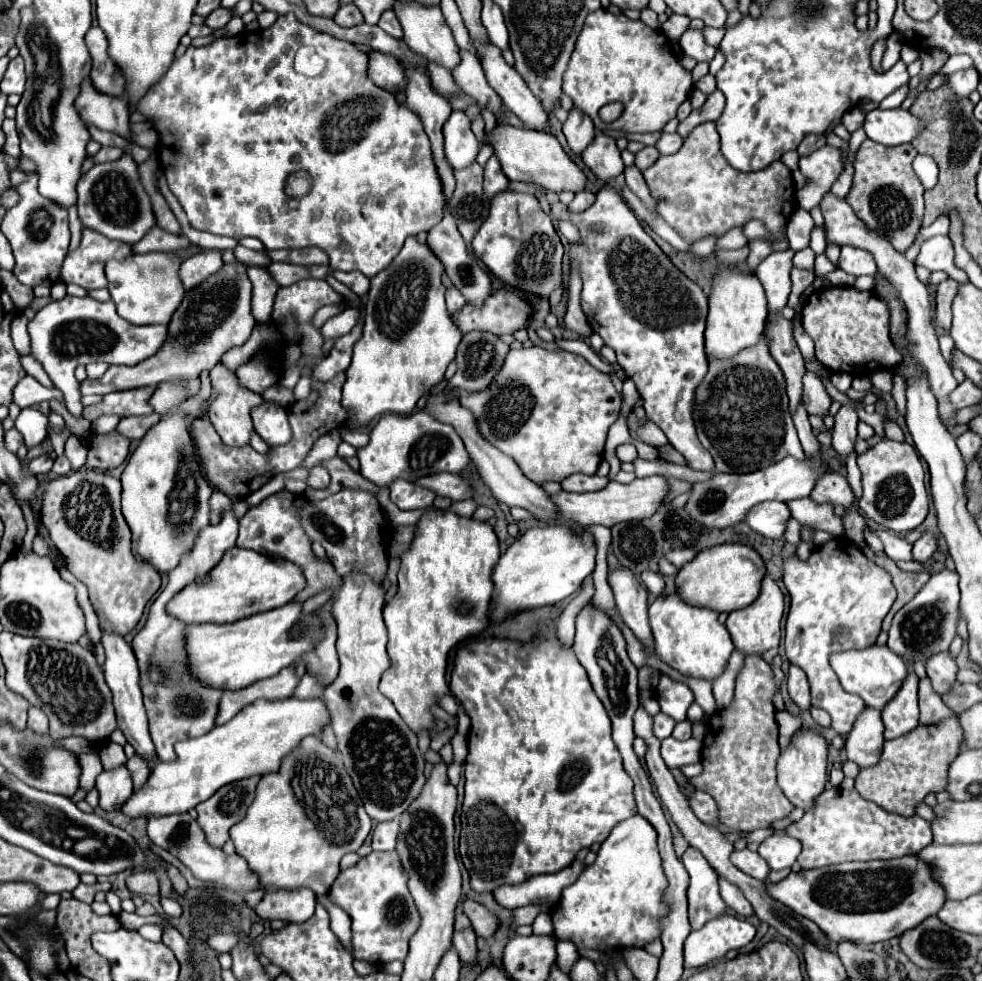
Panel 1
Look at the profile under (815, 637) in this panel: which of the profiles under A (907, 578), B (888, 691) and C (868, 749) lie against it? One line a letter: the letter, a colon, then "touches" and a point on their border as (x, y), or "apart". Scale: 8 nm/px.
A: touches (891, 582)
B: touches (837, 675)
C: touches (854, 722)

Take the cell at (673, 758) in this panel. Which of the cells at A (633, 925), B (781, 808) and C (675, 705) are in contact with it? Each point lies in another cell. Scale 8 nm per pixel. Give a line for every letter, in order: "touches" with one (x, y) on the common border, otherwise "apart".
A: apart
B: touches (701, 752)
C: apart

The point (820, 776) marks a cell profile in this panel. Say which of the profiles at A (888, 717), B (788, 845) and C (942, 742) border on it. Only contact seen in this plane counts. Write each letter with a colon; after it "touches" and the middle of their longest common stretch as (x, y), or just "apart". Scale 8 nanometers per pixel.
A: apart
B: apart
C: apart

